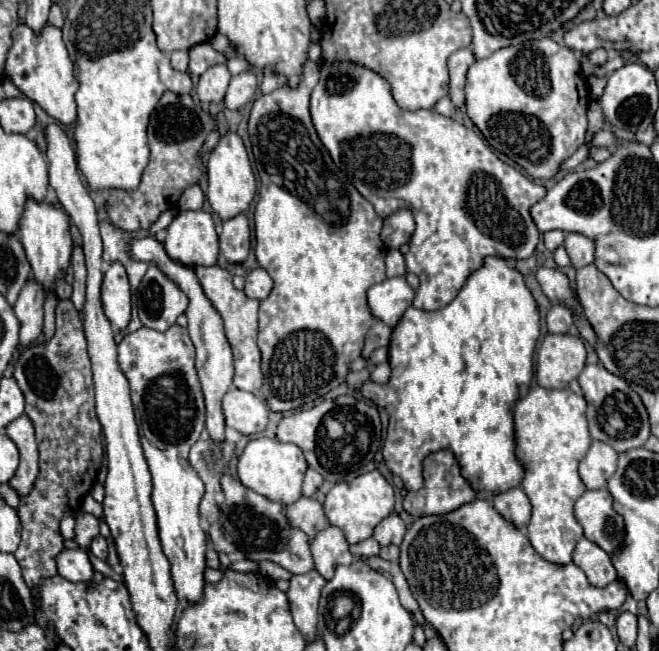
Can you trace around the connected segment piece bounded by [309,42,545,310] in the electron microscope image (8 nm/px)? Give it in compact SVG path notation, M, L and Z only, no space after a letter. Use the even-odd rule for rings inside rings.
M317 42L311 44L309 58L321 66L319 84L311 94L311 118L333 162L375 206L381 218L389 218L403 208L409 208L415 216L417 228L413 232L413 240L409 242L409 252L405 254L407 272L417 274L421 282L417 288L417 298L413 300L415 308L439 310L447 306L457 296L471 270L481 266L485 256L515 260L529 258L533 254L539 242L539 234L529 216L529 208L539 202L539 198L543 198L543 186L535 184L513 166L501 162L487 148L487 144L463 124L433 110L401 110L391 96L387 80L379 74L351 62L335 62L325 66L321 62L321 48ZM475 174L479 174L479 194L473 194L473 186L471 192L467 192Z

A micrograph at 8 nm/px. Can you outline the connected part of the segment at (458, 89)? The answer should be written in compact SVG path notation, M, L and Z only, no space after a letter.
M461 48L457 52L453 52L447 60L447 66L449 66L449 76L451 76L451 82L449 82L449 98L451 102L461 108L465 104L465 96L463 96L463 88L465 88L465 76L467 76L467 70L469 66L475 62L475 54L471 48Z

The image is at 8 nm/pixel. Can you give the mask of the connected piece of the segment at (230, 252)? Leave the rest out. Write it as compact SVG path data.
M239 214L223 222L223 232L219 236L221 252L231 264L241 264L249 256L251 248L251 230L245 214Z

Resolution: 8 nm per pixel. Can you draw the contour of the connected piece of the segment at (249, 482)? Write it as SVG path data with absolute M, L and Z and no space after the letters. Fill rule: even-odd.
M253 438L245 446L243 454L239 456L239 464L237 464L239 482L243 486L255 490L257 494L261 494L269 500L281 502L285 508L301 498L301 484L303 484L305 470L307 470L307 462L305 462L305 456L299 450L299 446L283 444L283 442L271 440L271 438Z

